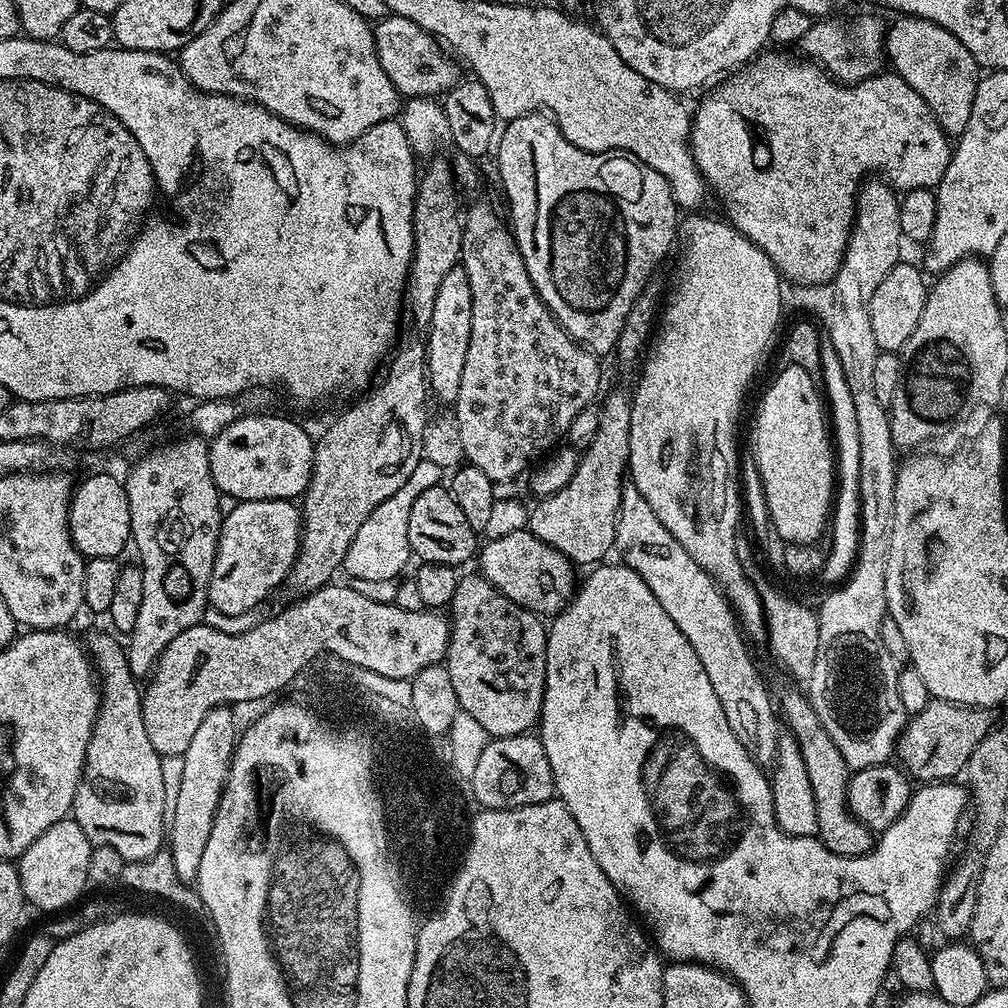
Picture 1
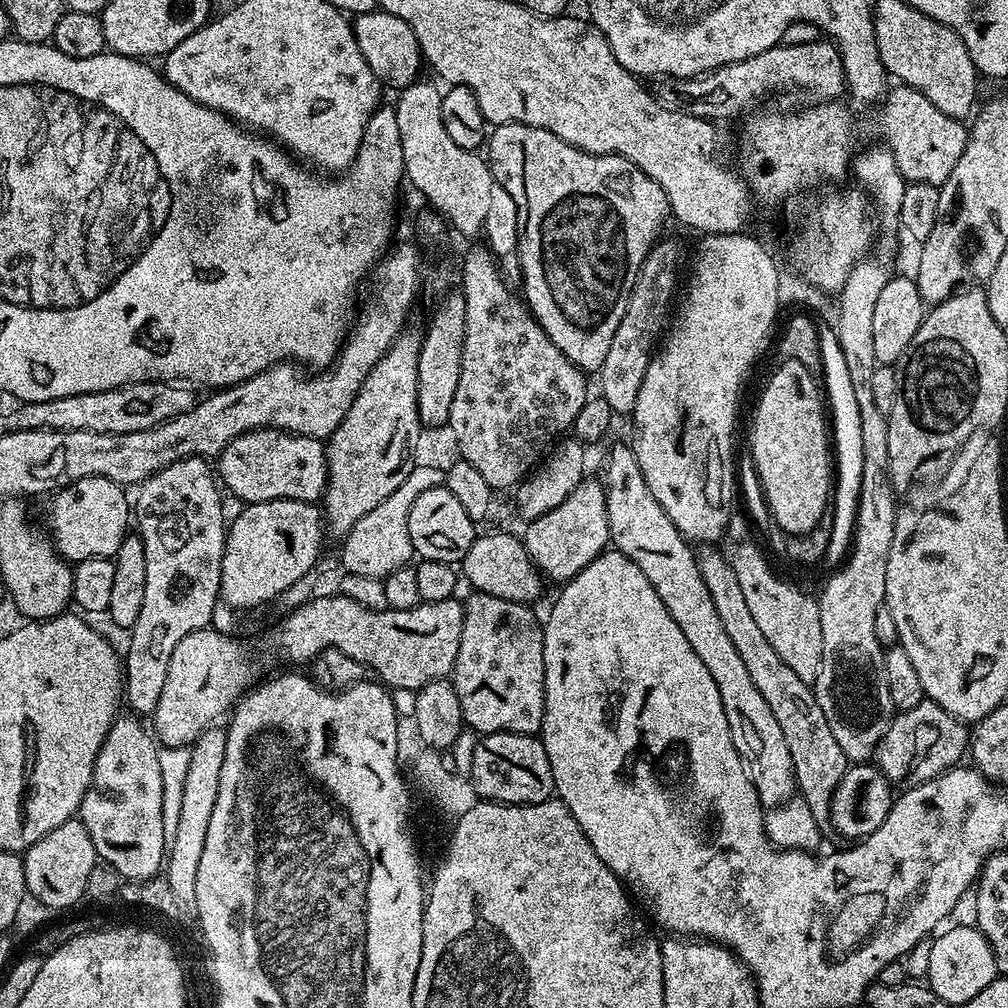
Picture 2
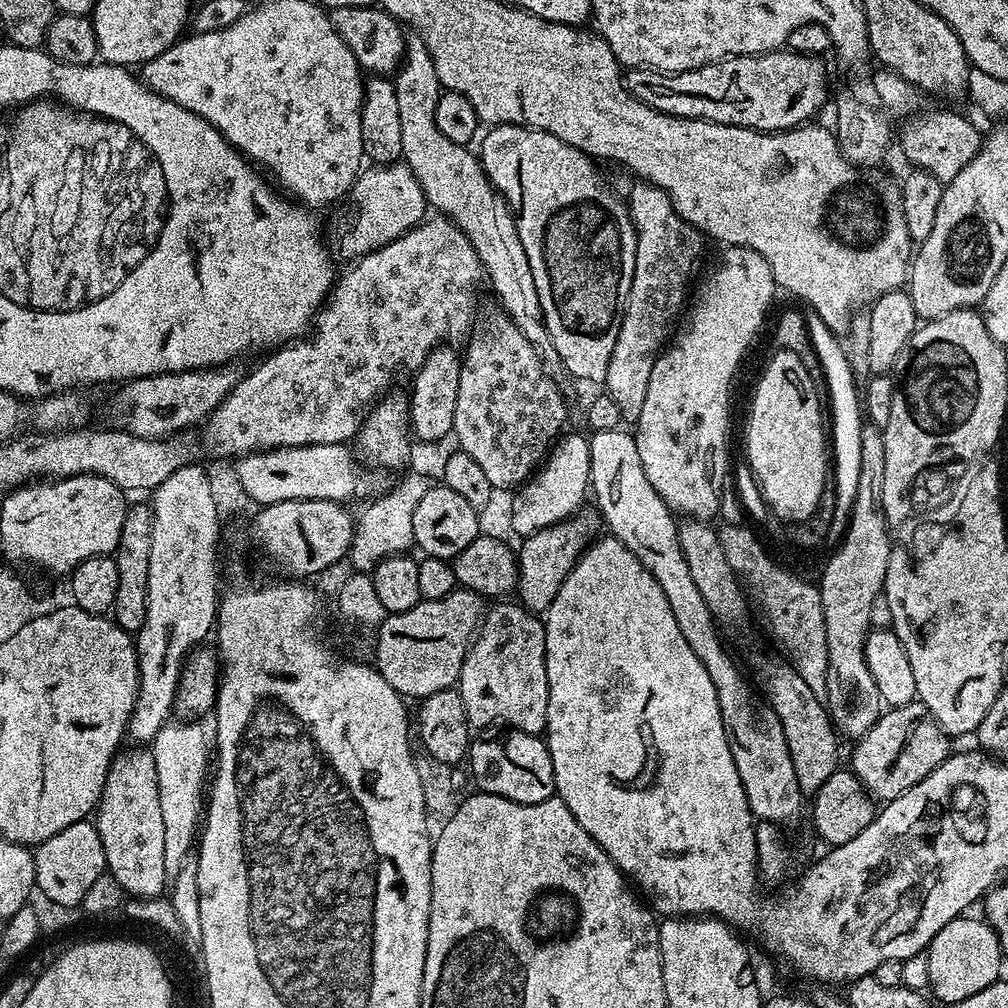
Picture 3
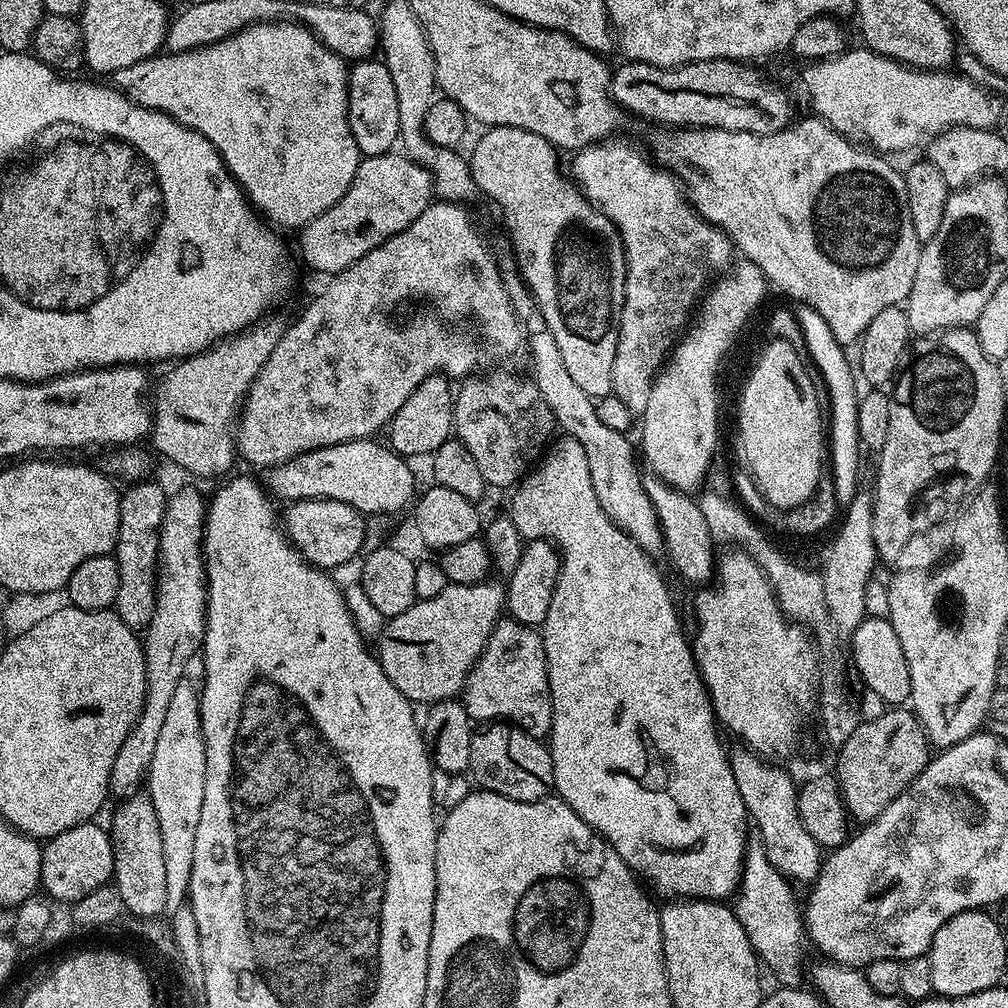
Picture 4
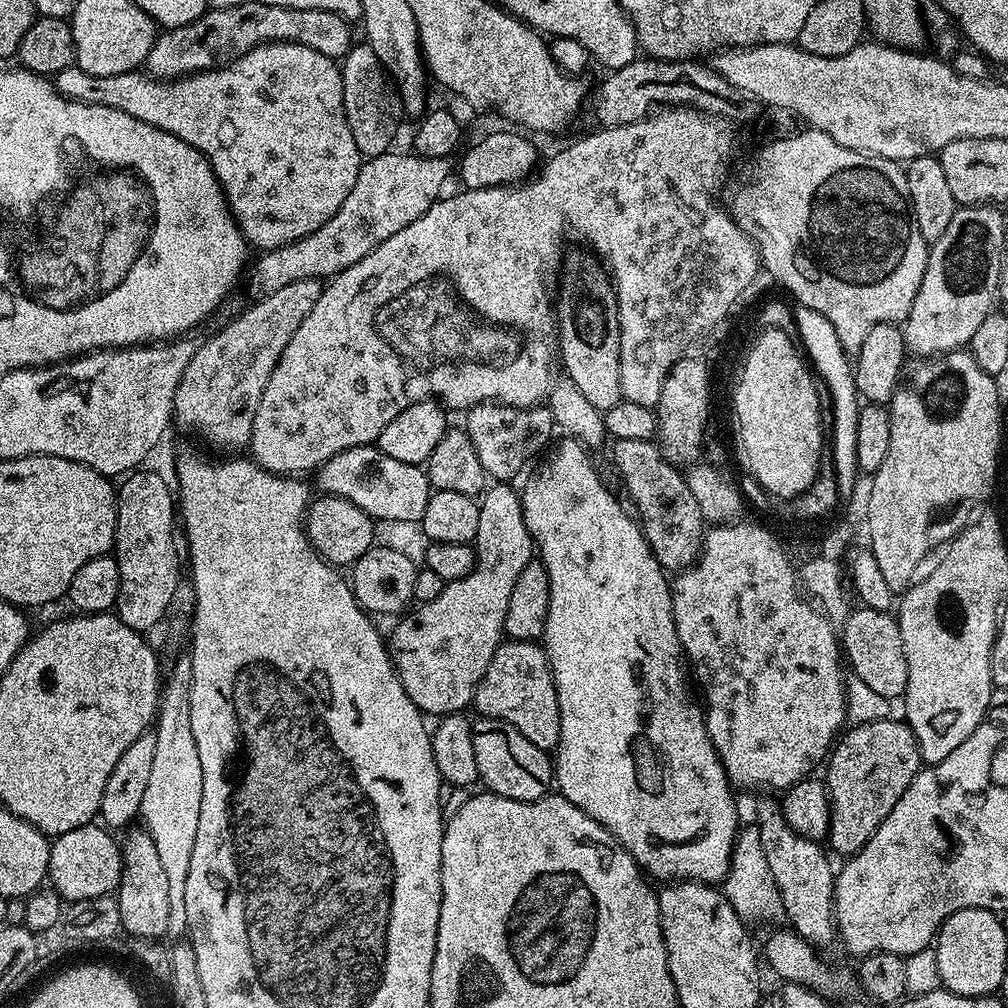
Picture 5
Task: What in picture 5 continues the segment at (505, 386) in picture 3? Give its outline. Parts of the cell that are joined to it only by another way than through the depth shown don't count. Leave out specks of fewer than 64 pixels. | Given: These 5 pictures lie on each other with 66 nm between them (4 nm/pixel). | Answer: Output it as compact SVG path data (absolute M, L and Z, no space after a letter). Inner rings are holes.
M489 402L475 404L467 409L465 416L468 417L462 421L462 427L470 442L474 442L474 450L478 454L478 462L482 462L485 477L496 482L511 481L511 476L518 475L536 455L539 457L553 439L552 411L546 406L511 408L508 404Z

